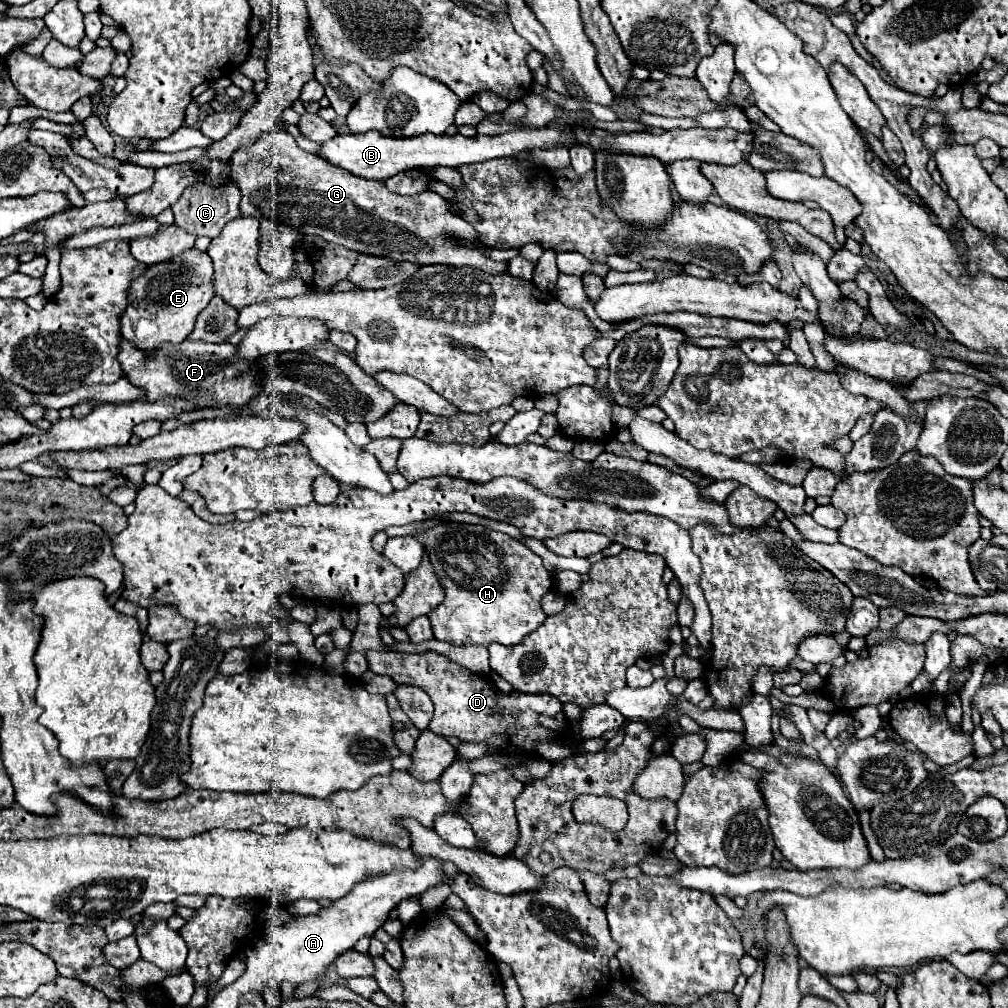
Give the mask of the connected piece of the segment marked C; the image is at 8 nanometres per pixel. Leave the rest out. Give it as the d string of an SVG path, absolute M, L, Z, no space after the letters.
M195 183L191 187L187 187L181 197L177 199L177 203L171 207L175 213L175 225L185 229L187 233L193 235L207 235L207 237L219 237L221 229L231 221L237 219L239 213L239 189L233 185L221 185L219 189L209 187L207 183Z

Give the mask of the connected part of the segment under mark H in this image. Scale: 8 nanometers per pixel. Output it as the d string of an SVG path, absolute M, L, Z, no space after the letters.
M437 523L433 527L415 531L413 537L423 543L435 575L445 589L443 603L427 615L433 625L435 639L457 647L487 647L495 641L501 645L517 645L527 633L535 631L547 619L547 613L541 609L541 599L553 589L553 575L545 569L541 557L525 547L519 539L513 539L501 531L487 529L483 525L465 523Z

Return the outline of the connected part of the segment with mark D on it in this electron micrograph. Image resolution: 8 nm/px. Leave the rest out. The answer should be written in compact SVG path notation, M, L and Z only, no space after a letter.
M365 651L369 671L375 675L387 675L397 685L421 687L435 705L435 717L429 729L443 737L459 737L473 743L489 743L489 755L521 755L533 757L535 743L541 739L565 737L569 721L561 711L561 701L553 695L523 695L523 693L501 693L489 677L471 673L469 669L453 663L449 657L435 651L425 653L397 653L397 651Z

